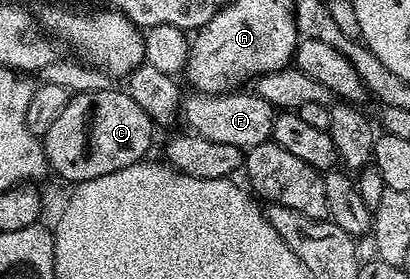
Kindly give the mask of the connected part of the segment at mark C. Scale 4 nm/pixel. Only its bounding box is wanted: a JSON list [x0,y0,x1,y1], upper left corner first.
[41,88,153,184]

